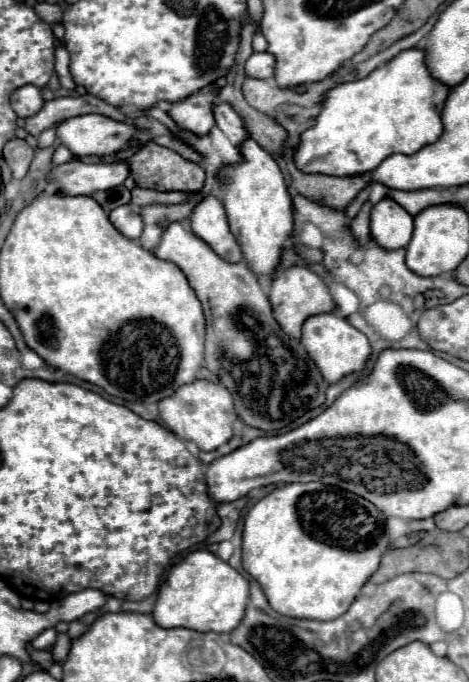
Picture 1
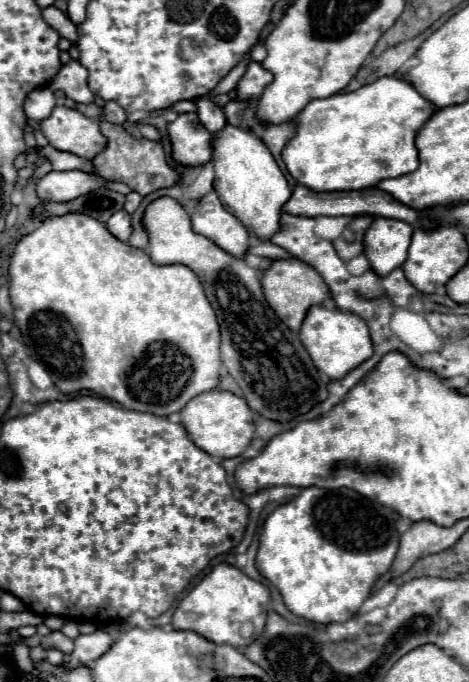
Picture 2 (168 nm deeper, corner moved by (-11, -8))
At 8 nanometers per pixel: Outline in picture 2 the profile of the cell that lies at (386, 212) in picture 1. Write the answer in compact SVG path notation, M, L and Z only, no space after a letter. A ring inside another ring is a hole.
M376 217L364 237L364 255L370 261L370 269L378 275L388 275L396 267L402 267L412 233L414 229L400 219Z

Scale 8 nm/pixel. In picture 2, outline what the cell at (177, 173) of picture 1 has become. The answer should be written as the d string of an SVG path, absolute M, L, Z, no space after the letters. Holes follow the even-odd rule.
M102 121L100 127L108 139L108 147L106 147L106 151L102 151L100 155L94 157L94 161L92 161L94 173L98 173L100 177L104 177L108 181L122 181L140 195L150 195L158 189L168 189L168 187L174 187L180 183L182 175L174 167L168 165L164 147L160 143L150 141L150 139L136 139L122 125Z

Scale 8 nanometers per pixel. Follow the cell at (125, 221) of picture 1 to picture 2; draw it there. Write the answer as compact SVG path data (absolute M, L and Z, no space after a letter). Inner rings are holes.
M118 211L116 215L112 215L112 219L106 225L108 225L110 233L114 237L118 237L120 241L128 241L132 235L132 221L126 211Z

